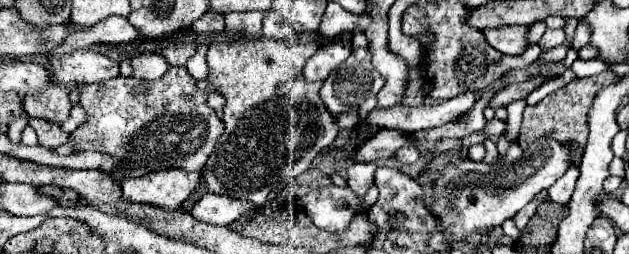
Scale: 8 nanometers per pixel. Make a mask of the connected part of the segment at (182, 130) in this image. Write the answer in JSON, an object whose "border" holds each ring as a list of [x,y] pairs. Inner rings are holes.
{"border":[[[170,67],[168,73],[164,73],[164,77],[156,81],[116,77],[104,83],[84,85],[80,89],[78,105],[88,113],[88,117],[76,131],[68,135],[74,141],[74,151],[98,151],[118,159],[120,173],[114,175],[118,181],[128,177],[142,177],[146,173],[170,167],[184,171],[202,171],[206,159],[214,151],[218,137],[224,133],[224,123],[216,117],[214,109],[208,107],[206,93],[196,87],[196,79],[186,71],[186,67]]]}

